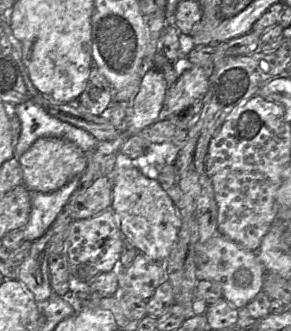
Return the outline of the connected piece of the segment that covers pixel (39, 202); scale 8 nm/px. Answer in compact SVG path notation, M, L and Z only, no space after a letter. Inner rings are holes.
M75 177L54 192L31 192L31 213L22 229L25 241L33 242L45 234L78 186L79 177Z

